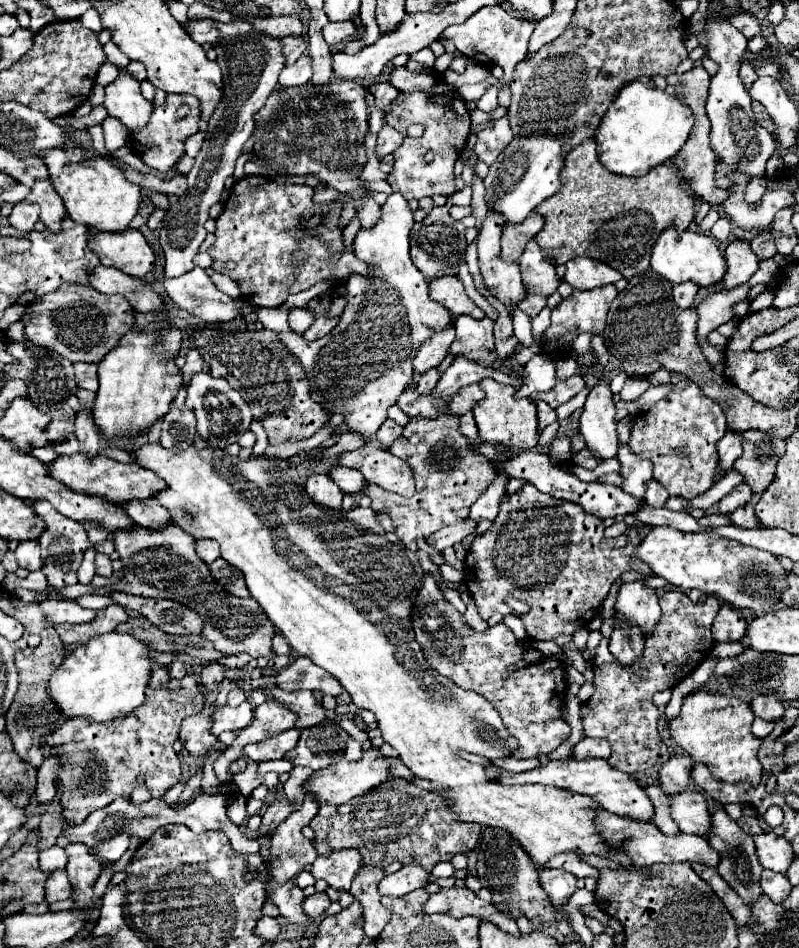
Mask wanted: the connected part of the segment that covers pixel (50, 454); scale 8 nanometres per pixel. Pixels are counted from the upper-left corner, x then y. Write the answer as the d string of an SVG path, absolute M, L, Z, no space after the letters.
M45 447L34 448L29 452L29 454L36 457L45 464L53 461L56 459L56 457L58 457L58 454L54 450Z

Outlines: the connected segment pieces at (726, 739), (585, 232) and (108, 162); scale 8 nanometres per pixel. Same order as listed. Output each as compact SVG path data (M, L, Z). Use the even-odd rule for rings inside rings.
M698 689L696 693L690 693L684 697L682 701L682 711L676 719L672 719L668 723L668 731L672 735L672 739L694 759L700 761L704 765L710 767L712 775L720 781L728 781L728 783L736 783L736 781L748 781L750 785L758 785L760 777L762 777L762 765L756 759L758 747L760 747L760 739L752 735L750 725L752 725L754 713L750 709L748 703L744 703L738 697L730 697L730 695L722 695L718 691L704 691Z
M586 139L566 155L562 189L534 211L544 217L544 229L536 241L552 265L562 265L574 257L592 257L630 279L650 267L650 243L656 243L660 231L666 227L688 229L694 221L696 197L672 165L658 165L642 177L608 173L598 159L594 139Z
M62 147L46 151L44 161L50 171L50 181L62 197L72 221L94 227L98 231L124 231L134 219L142 201L142 189L124 177L124 171L112 157L100 157L82 147Z

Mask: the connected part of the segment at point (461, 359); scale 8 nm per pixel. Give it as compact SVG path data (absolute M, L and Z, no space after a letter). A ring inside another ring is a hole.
M456 355L452 365L442 373L438 385L434 387L434 391L438 393L438 403L444 405L448 401L448 397L452 397L458 389L470 385L470 383L478 383L484 377L492 377L498 383L510 383L514 387L518 387L522 383L522 375L504 375L500 371L492 371L492 367L484 367L478 365L476 361L464 357L464 355Z

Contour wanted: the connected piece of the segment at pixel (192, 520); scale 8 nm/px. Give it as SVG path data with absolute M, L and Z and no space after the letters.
M146 433L132 435L128 443L132 445L130 455L136 459L136 463L146 467L146 469L152 469L156 475L160 475L160 479L166 481L166 489L158 491L156 501L170 511L170 523L182 527L186 533L192 533L194 539L208 537L208 539L214 539L214 541L220 543L220 547L222 547L222 555L220 557L242 571L250 595L260 603L260 607L264 609L264 613L268 615L272 625L290 641L290 647L298 655L312 659L318 667L326 669L332 677L336 677L342 683L342 687L352 695L352 701L354 701L356 707L370 709L376 715L376 723L378 723L378 729L382 731L384 741L390 743L398 751L398 757L402 759L402 763L416 777L436 783L436 789L448 789L446 803L458 813L458 817L462 821L488 825L488 827L498 827L498 829L504 829L504 831L512 833L512 837L526 849L526 853L532 857L532 863L538 869L542 869L546 865L548 857L552 857L556 853L562 853L562 851L582 851L586 855L588 853L606 855L606 845L598 837L598 833L594 829L594 823L592 823L594 809L598 809L598 803L594 799L590 799L586 795L576 795L576 793L570 793L570 791L564 791L564 789L558 789L558 787L534 787L534 785L530 785L530 787L508 785L506 787L506 785L498 785L496 781L486 779L482 765L470 763L470 761L464 761L464 759L458 757L458 749L464 749L464 751L476 753L476 755L484 755L490 761L494 761L498 757L508 757L516 749L516 739L508 735L508 731L502 725L502 719L500 719L498 711L482 695L478 695L474 691L464 691L462 687L454 685L450 679L438 675L432 667L428 667L428 663L426 663L426 659L422 655L422 649L420 649L420 645L416 643L416 639L412 635L412 617L410 617L412 615L412 607L414 607L414 599L416 599L416 595L420 591L420 583L424 581L424 569L420 567L418 557L410 549L406 549L394 533L386 533L382 529L382 525L378 521L380 513L376 513L370 507L368 509L354 507L350 511L344 511L344 509L342 511L326 511L326 507L320 507L320 505L312 503L308 499L308 493L304 491L304 483L302 483L296 467L292 467L290 461L286 461L286 459L272 459L272 457L258 455L258 457L250 457L250 459L244 461L240 457L228 455L224 449L210 449L210 447L198 449L196 445L188 445L186 449L178 449L178 453L176 453L174 449L162 447L160 441L146 441Z

